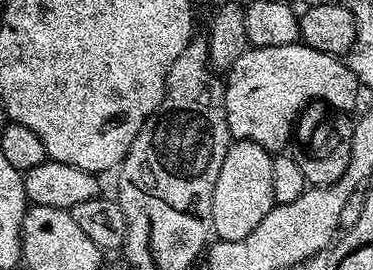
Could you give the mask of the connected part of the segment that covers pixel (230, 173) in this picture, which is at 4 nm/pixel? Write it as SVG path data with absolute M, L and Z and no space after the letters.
M239 139L230 142L211 197L212 234L217 239L243 241L243 237L247 237L247 233L251 233L255 225L259 225L259 221L271 213L275 206L271 193L272 160L271 152L255 141Z

